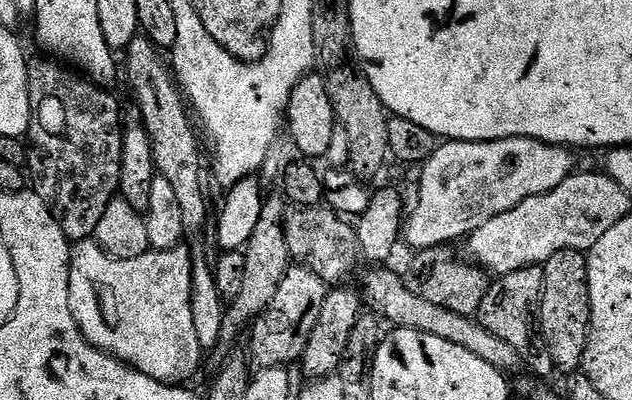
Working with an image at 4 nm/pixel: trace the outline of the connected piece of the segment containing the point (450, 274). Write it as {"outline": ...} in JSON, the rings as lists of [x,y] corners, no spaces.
{"outline":[[[449,246],[420,249],[414,255],[417,257],[410,262],[409,269],[404,269],[405,285],[407,286],[407,290],[411,290],[411,294],[419,294],[419,298],[423,298],[427,302],[435,302],[435,306],[443,306],[455,314],[476,317],[479,306],[483,306],[483,294],[487,294],[487,290],[489,289],[491,283],[490,277],[487,275],[485,269],[476,263],[470,262],[468,259],[465,259],[466,261],[456,260],[453,257],[453,250]]]}

